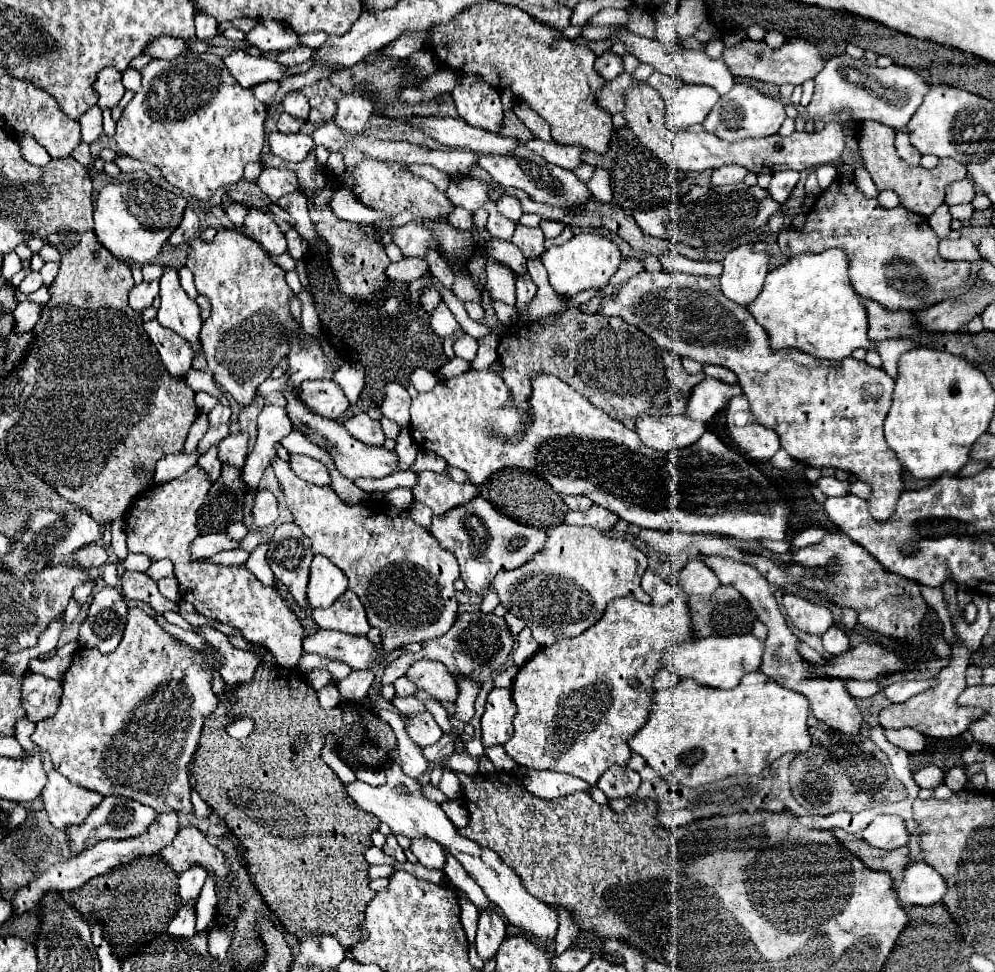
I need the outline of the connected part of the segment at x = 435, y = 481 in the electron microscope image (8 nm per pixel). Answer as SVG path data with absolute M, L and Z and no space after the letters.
M423 471L419 473L419 483L413 487L415 501L433 509L435 515L445 513L457 505L469 503L479 495L479 489L469 483L455 483L449 475Z

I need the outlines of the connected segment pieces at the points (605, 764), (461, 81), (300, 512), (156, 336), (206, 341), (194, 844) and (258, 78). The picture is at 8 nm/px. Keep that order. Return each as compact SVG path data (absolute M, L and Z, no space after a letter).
M631 597L611 601L601 621L573 639L557 641L557 645L541 647L517 673L513 683L513 701L517 713L513 717L515 733L503 745L505 753L519 765L533 769L551 769L567 773L595 785L611 765L625 765L631 757L629 737L637 733L647 717L653 695L653 677L661 669L661 653L693 637L691 609L687 597L675 597L663 607L639 603Z
M459 75L451 95L457 105L457 113L463 121L467 121L473 127L487 129L491 133L501 131L503 105L495 89L489 89L489 85L481 85L477 77Z
M279 457L273 459L273 469L279 487L285 495L287 507L295 517L295 525L311 539L313 553L327 555L349 579L349 589L361 599L371 627L381 629L385 649L407 645L413 641L429 641L445 635L457 619L457 599L453 583L459 577L457 559L445 551L439 541L421 525L417 525L409 511L393 511L387 501L367 501L365 505L351 505L337 497L331 487L311 485L299 479L291 467Z
M157 319L145 321L145 331L157 347L169 375L175 379L185 379L193 361L189 345L185 345L185 341L181 341L181 337L177 337L171 329L165 329Z
M221 229L213 241L191 241L187 267L195 275L197 291L209 297L213 305L201 331L207 365L219 387L239 407L247 407L257 385L271 375L289 351L291 335L299 327L289 313L293 293L285 283L285 271L255 241L229 229Z
M195 827L181 829L175 839L159 853L159 857L175 873L185 873L193 865L205 867L207 873L213 873L215 877L215 889L221 887L231 869L225 855L217 847L213 847Z
M233 51L223 59L223 63L241 87L253 87L263 81L281 81L287 77L279 63L247 55L245 51Z

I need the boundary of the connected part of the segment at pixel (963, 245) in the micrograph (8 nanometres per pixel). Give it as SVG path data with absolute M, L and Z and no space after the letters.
M961 237L957 241L943 239L939 243L939 253L947 261L969 261L969 263L973 263L973 261L979 259L977 247L969 239L965 239L965 237Z

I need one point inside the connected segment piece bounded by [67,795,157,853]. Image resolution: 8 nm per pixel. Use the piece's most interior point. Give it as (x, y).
(116, 817)

